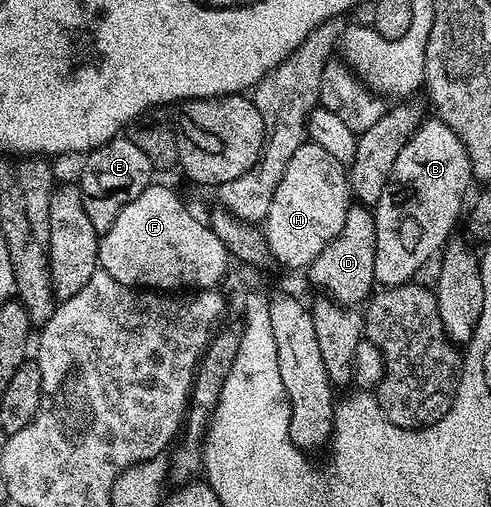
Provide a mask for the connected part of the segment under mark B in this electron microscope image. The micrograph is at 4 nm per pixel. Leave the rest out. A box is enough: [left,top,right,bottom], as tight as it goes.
[372,117,472,287]

